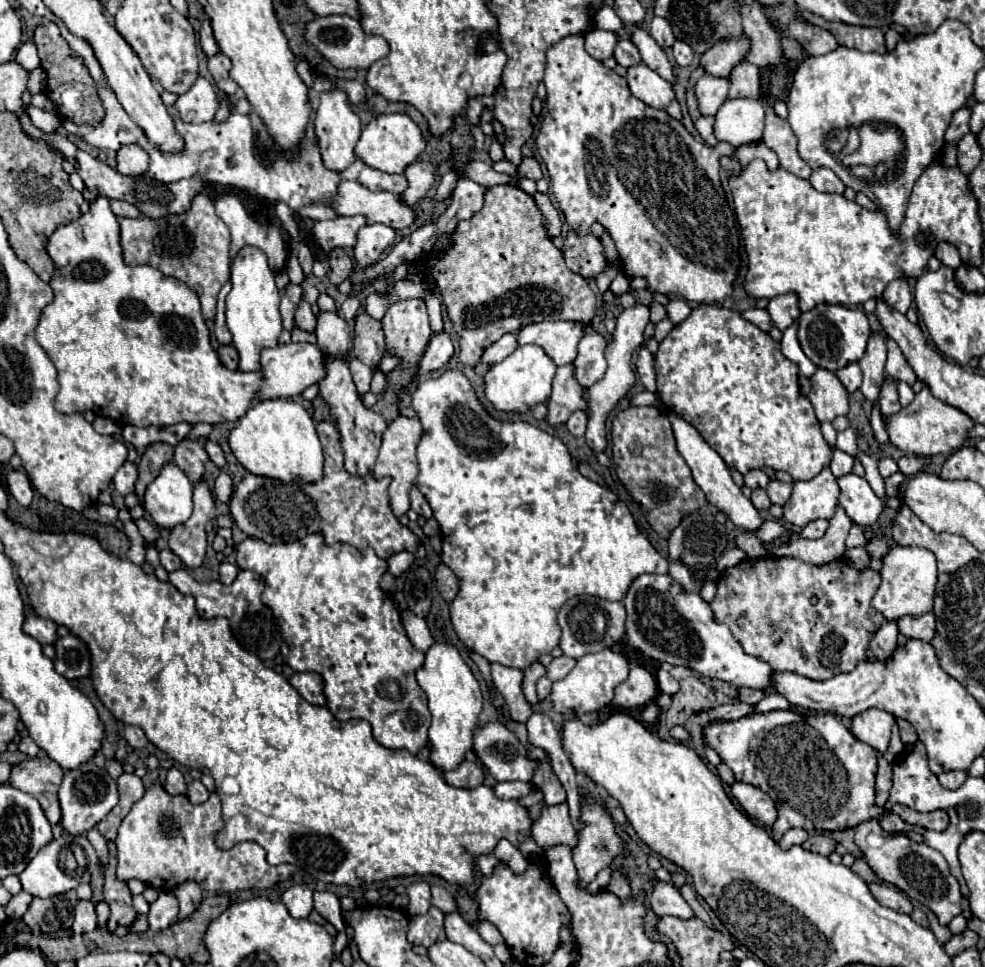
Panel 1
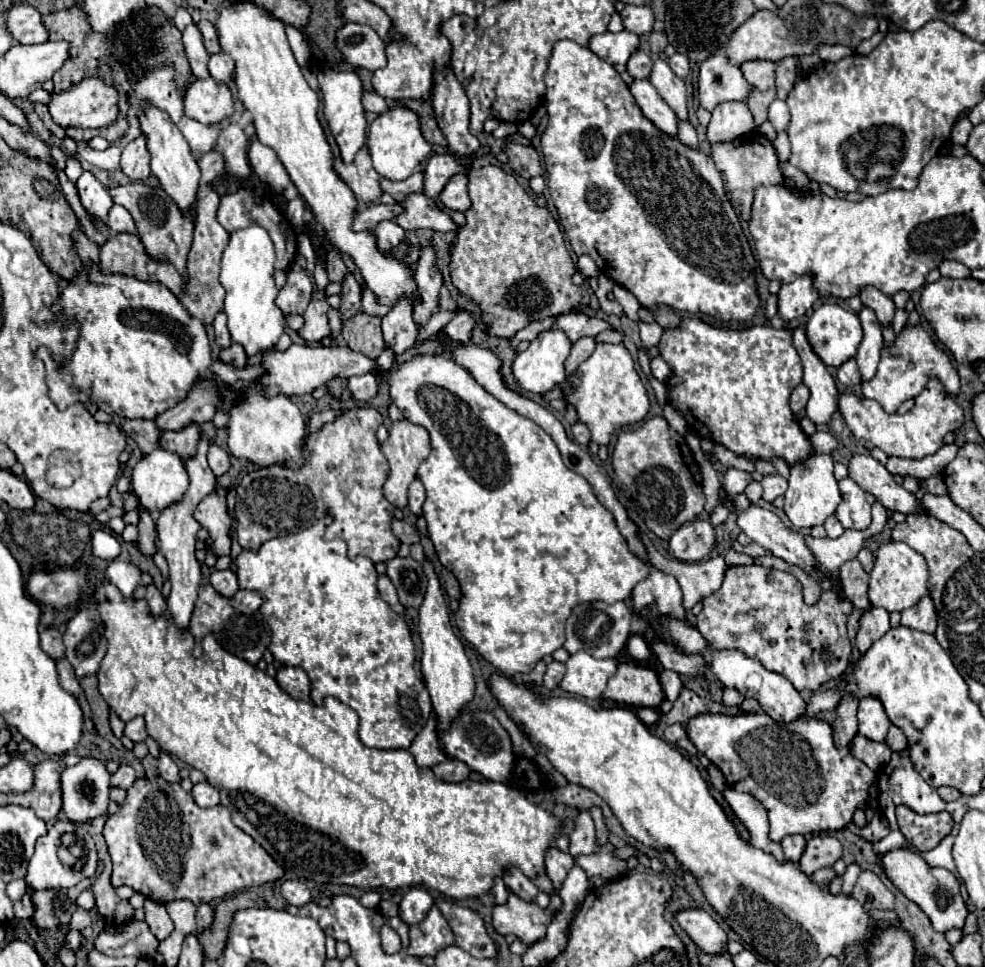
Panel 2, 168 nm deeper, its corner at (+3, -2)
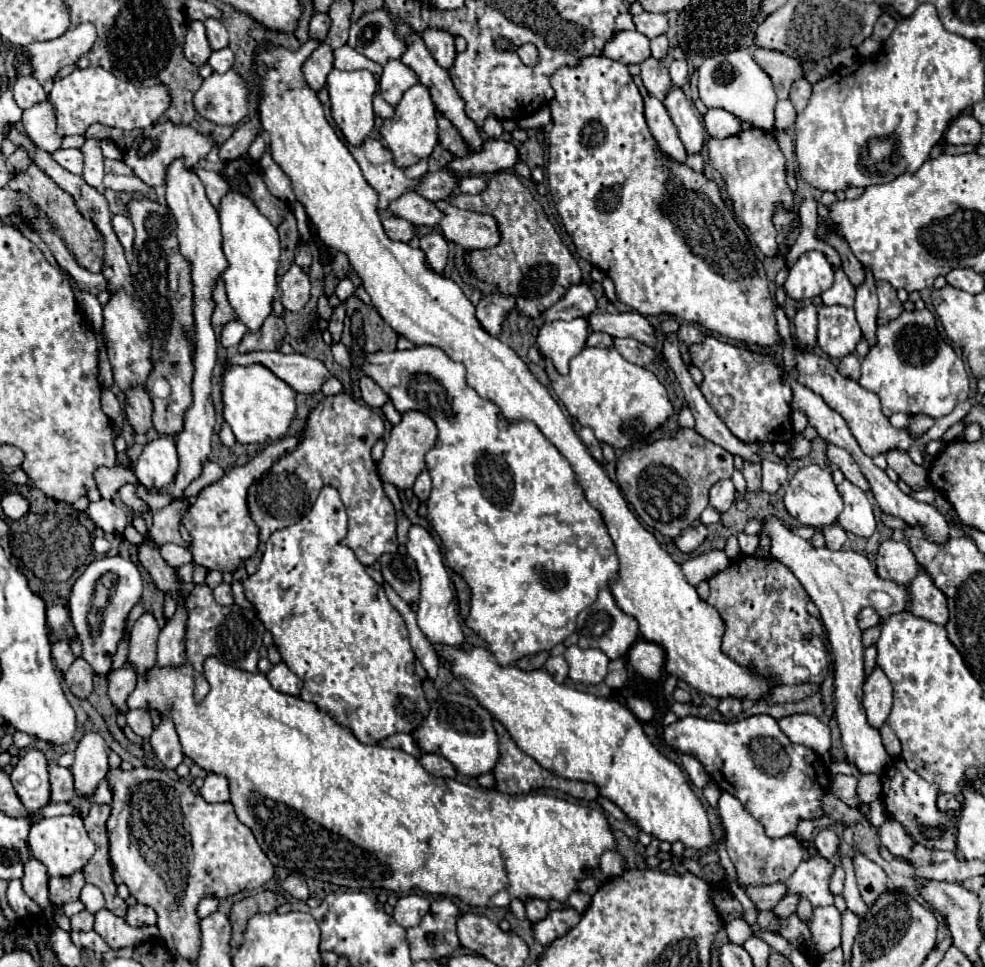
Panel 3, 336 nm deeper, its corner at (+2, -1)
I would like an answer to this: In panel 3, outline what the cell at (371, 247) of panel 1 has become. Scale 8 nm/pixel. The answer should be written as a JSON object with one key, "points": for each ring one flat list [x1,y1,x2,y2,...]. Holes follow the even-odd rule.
{"points":[[396,216,384,218,382,226,384,226,384,230,386,230,390,240,410,242,414,238,414,226,408,220,404,220,404,218,396,218]]}

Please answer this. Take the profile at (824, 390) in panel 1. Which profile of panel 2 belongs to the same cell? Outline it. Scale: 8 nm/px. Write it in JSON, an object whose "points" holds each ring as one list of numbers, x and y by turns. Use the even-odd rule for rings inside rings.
{"points":[[799,325,793,331,793,343,803,363,803,383,811,389,811,397,807,403,807,417,813,423,829,423,831,415,837,411,837,387,823,361,813,353,805,325]]}

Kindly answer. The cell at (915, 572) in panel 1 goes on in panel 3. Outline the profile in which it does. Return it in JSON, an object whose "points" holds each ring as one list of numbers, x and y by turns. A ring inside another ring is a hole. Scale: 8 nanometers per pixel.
{"points":[[886,540,880,544,880,550,876,554,876,572,880,578,908,588,920,572,920,564,904,542]]}

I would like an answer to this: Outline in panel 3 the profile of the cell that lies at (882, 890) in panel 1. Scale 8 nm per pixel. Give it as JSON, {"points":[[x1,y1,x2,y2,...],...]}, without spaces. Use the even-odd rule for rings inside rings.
{"points":[[862,854,854,856,854,868,856,868,856,878,858,878,862,900,866,902,866,906,872,906,876,898,888,890,888,884,886,884,888,878,878,864,870,862]]}

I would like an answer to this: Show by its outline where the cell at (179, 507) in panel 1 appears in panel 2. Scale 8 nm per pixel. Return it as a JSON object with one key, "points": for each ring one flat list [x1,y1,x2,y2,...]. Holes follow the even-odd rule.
{"points":[[157,447,135,467,131,487,145,509,165,509,187,491,189,479,179,455]]}

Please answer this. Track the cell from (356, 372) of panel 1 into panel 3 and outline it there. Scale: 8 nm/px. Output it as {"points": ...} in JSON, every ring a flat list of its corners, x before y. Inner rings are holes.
{"points":[[368,376,360,378,360,392,362,392,362,400,374,408,382,408,384,402,388,400,384,390,380,390,380,386,376,386,376,382,372,382,372,378]]}

